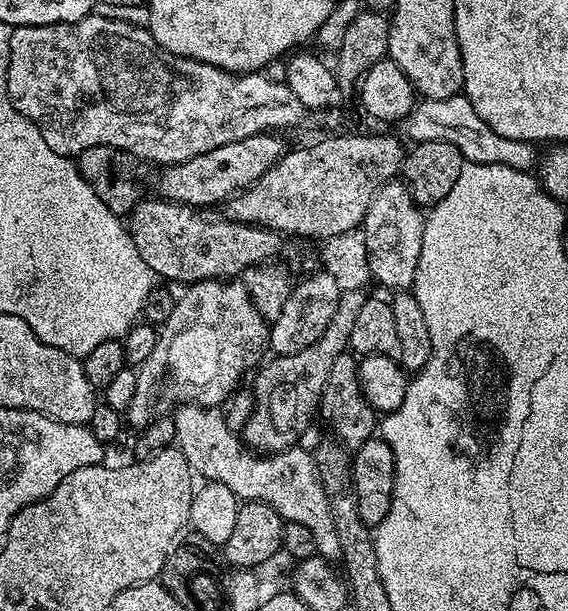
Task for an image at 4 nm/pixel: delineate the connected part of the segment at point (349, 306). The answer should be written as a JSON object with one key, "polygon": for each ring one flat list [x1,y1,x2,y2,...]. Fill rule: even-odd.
{"polygon":[[363,290,342,291,338,298,337,311,329,320,325,332,317,341,309,344,300,352,274,355,254,375,255,386,251,391,255,397,255,406,241,431,242,441,261,454,283,452,300,443,299,438,306,432,318,413,320,396,324,392,333,360,346,353,353,332,354,321,361,312,367,296]]}

